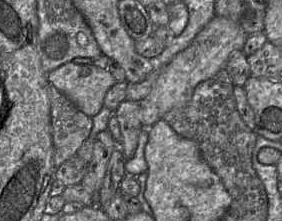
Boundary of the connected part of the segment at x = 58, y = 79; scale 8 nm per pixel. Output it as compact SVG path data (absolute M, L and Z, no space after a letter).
M74 62L48 73L48 81L91 118L101 111L106 93L117 83L110 72L100 67Z

